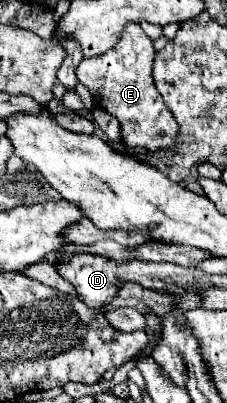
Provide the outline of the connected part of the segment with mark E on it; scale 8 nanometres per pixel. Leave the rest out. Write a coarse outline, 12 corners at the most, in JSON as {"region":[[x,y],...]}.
{"region":[[138,24],[82,60],[78,82],[118,118],[122,144],[170,148],[178,124]]}

